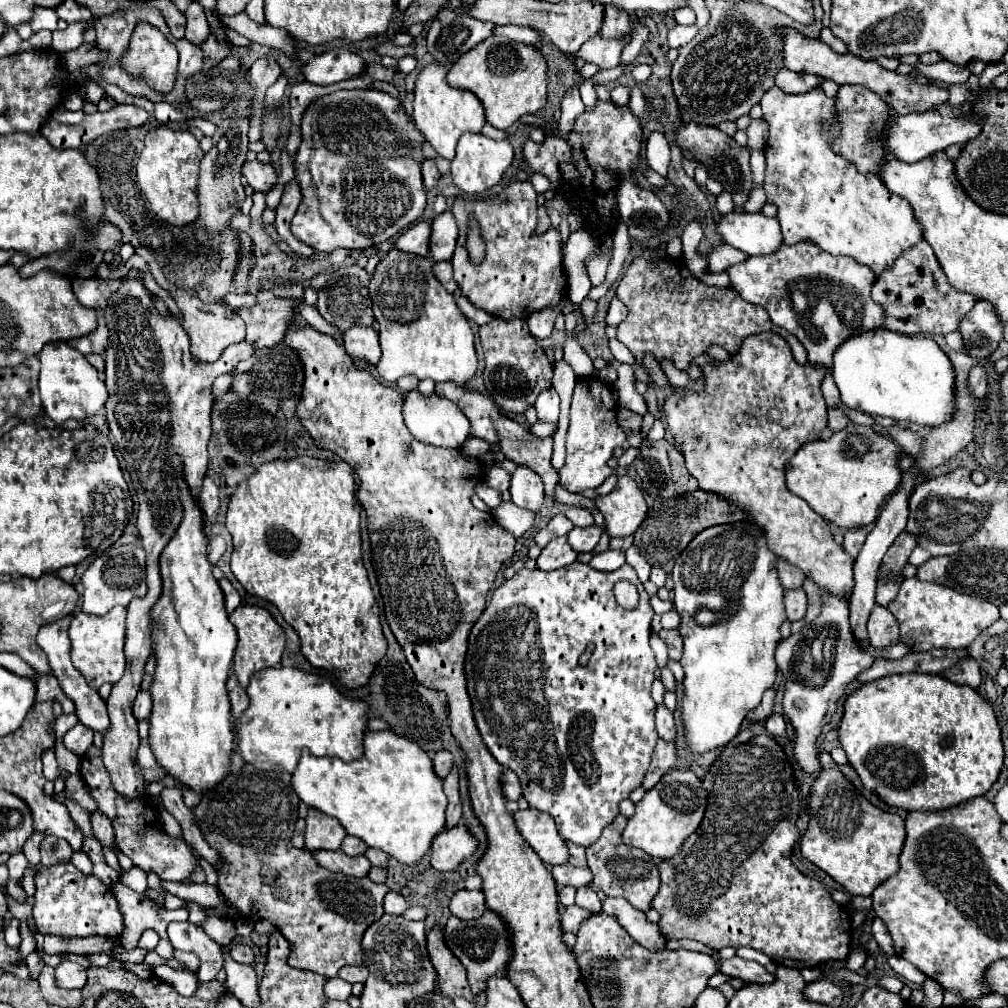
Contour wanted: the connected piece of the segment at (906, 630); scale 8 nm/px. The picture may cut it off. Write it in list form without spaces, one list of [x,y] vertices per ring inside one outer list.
[[[904,579],[896,599],[888,605],[888,611],[900,625],[900,643],[906,643],[912,651],[964,649],[1000,617],[998,607],[988,601],[920,579]]]

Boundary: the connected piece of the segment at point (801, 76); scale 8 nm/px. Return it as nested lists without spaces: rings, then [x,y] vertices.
[[[780,69],[774,77],[776,87],[780,87],[784,93],[806,93],[814,89],[820,83],[820,77],[806,75],[806,73],[794,73],[788,69]]]

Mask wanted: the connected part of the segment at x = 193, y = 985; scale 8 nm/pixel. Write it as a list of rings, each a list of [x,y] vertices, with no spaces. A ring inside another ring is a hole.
[[[158,965],[158,967],[154,967],[154,973],[160,979],[166,979],[168,983],[174,983],[174,989],[182,995],[194,995],[196,989],[198,989],[198,979],[192,971],[172,969],[168,965]]]

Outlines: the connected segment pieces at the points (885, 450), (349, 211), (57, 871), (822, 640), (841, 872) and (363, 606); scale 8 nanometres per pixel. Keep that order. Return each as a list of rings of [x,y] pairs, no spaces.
[[[848,423],[846,429],[826,441],[802,445],[790,459],[786,485],[818,515],[836,523],[840,529],[866,527],[876,521],[882,503],[902,481],[902,469],[898,465],[902,453],[902,447],[892,437],[880,435],[872,427]]]
[[[352,89],[346,95],[332,99],[332,103],[344,103],[344,111],[322,117],[324,105],[330,101],[314,101],[302,119],[302,145],[296,153],[296,179],[302,187],[302,203],[292,219],[292,235],[310,245],[318,253],[332,253],[338,247],[366,249],[388,241],[416,223],[426,207],[426,191],[422,185],[422,153],[424,137],[404,113],[402,101],[378,89]]]
[[[58,863],[44,867],[36,877],[36,903],[34,921],[42,935],[64,935],[64,937],[120,937],[124,929],[118,901],[108,885],[96,875],[80,873],[72,863]]]
[[[824,591],[824,607],[820,617],[814,623],[804,625],[800,633],[780,641],[776,649],[776,663],[786,681],[782,705],[794,727],[794,759],[802,771],[816,773],[820,771],[816,739],[822,733],[822,727],[830,723],[846,685],[874,663],[874,657],[860,649],[850,631],[848,601]]]
[[[834,759],[822,763],[822,771],[812,783],[810,799],[808,799],[808,827],[800,839],[802,857],[810,863],[826,871],[836,883],[840,883],[850,895],[870,895],[880,883],[888,881],[894,873],[898,873],[898,857],[902,853],[902,845],[906,839],[904,819],[894,813],[886,813],[874,807],[862,795],[850,795],[850,781],[838,769]]]
[[[296,457],[290,461],[270,461],[264,463],[256,469],[256,473],[248,479],[242,481],[242,485],[238,485],[238,489],[234,491],[234,495],[230,497],[228,503],[228,515],[226,515],[226,527],[234,539],[234,553],[232,553],[232,573],[238,579],[238,583],[256,597],[262,597],[270,603],[274,603],[278,607],[278,611],[282,613],[282,617],[286,619],[288,625],[294,627],[294,631],[300,637],[300,645],[302,645],[302,655],[320,669],[328,669],[332,671],[342,685],[356,689],[362,687],[370,681],[378,661],[386,655],[388,643],[384,639],[382,633],[382,625],[380,625],[380,609],[378,603],[374,599],[370,581],[368,581],[368,573],[366,567],[362,563],[362,539],[360,539],[360,509],[358,507],[358,499],[356,499],[356,481],[354,481],[354,471],[350,469],[348,463],[344,461],[324,461],[324,459],[314,459],[314,457]]]

